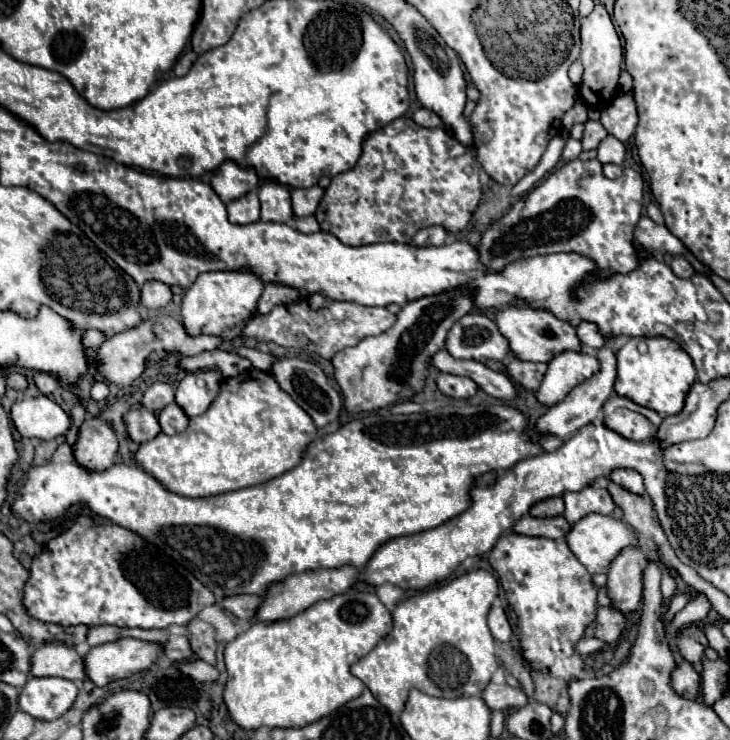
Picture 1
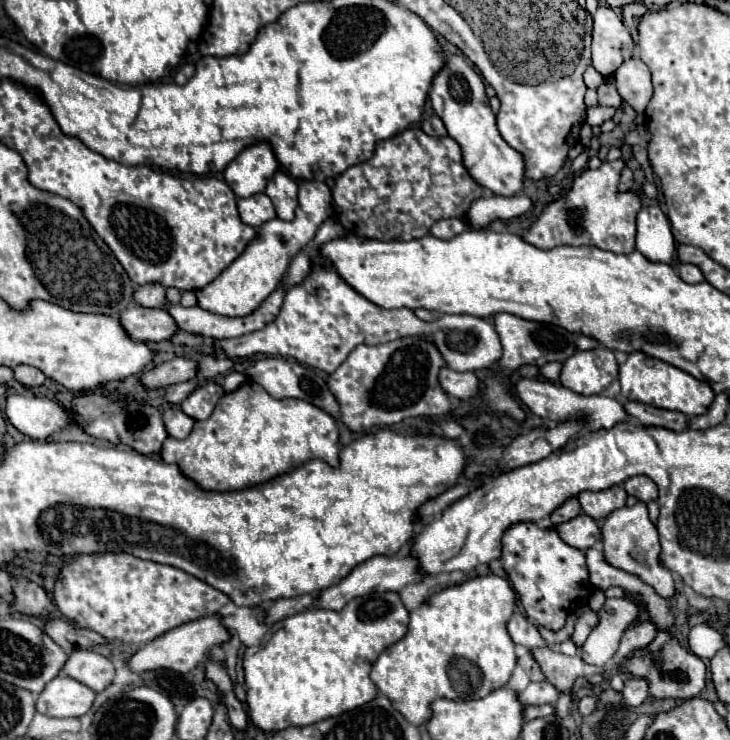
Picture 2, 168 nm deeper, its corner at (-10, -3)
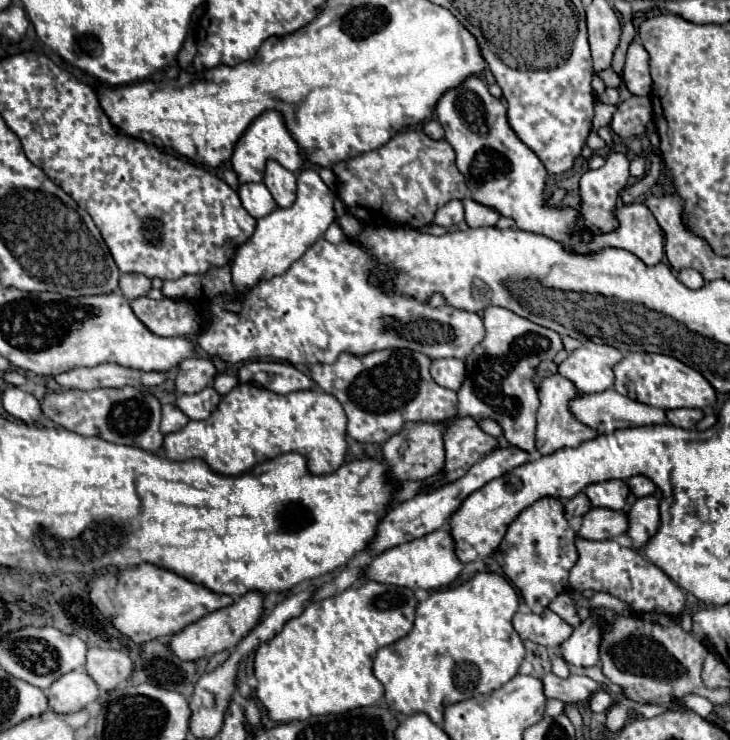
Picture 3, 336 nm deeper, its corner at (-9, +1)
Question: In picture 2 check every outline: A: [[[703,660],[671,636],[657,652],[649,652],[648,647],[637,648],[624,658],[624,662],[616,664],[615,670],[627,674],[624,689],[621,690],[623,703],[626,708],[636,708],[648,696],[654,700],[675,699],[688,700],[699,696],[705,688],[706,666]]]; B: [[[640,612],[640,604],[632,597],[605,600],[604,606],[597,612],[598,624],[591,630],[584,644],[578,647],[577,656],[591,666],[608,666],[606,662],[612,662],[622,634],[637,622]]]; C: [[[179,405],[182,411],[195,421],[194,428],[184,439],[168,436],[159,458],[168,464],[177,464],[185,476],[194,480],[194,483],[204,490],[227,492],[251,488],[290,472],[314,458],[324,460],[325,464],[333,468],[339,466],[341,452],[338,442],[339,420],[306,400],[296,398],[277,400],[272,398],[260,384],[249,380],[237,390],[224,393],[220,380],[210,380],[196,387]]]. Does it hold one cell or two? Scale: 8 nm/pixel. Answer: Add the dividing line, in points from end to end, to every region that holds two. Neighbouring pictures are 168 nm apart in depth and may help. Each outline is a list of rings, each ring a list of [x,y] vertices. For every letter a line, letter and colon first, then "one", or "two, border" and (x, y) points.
A: two, border (628, 677), (642, 678), (647, 683), (649, 695)
B: one
C: two, border (225, 393), (217, 401), (208, 417), (195, 421)

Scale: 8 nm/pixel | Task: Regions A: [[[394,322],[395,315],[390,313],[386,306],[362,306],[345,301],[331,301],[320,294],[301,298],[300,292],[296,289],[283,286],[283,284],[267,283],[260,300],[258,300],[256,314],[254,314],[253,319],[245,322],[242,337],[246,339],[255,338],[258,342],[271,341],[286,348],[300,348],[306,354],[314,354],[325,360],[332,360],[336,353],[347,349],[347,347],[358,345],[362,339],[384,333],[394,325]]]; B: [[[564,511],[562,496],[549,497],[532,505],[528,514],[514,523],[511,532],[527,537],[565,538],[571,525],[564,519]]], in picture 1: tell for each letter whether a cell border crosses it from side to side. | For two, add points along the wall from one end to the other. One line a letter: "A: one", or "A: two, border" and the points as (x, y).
A: two, border (300, 297), (294, 302), (276, 304), (266, 313), (256, 314)
B: two, border (528, 514), (537, 517), (562, 515)

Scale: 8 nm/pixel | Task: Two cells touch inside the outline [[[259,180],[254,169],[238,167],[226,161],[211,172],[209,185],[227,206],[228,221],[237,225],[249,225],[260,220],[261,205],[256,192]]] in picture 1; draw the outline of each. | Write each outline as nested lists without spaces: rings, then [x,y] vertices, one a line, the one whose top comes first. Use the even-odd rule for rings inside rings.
[[[226,161],[220,168],[216,168],[209,179],[212,190],[226,205],[249,191],[256,191],[259,184],[254,169],[240,168],[232,161]]]
[[[249,191],[226,206],[228,221],[232,224],[249,225],[260,220],[261,205],[256,191]]]

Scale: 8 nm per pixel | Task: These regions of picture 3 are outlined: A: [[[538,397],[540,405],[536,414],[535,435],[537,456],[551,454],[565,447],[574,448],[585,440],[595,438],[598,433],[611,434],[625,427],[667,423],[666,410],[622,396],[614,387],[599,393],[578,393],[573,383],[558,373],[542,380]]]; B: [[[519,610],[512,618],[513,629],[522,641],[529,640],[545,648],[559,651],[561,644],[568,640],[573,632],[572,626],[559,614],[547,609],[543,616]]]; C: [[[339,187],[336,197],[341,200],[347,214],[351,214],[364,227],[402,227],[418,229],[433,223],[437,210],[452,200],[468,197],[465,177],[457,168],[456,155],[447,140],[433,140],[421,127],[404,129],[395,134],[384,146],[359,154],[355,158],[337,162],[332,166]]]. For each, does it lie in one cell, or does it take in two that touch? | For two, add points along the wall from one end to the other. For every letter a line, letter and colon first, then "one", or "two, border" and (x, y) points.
A: two, border (578, 393), (568, 402), (568, 410), (579, 421), (598, 432)
B: one
C: one

